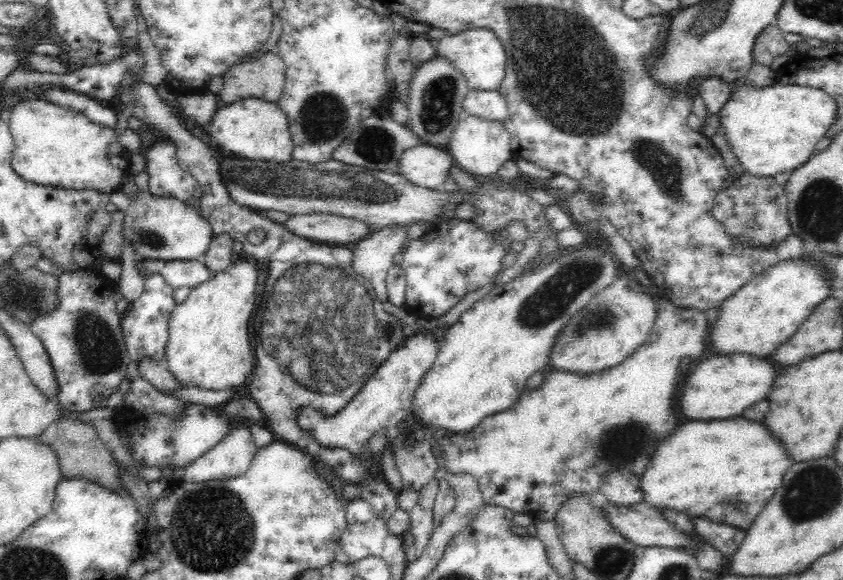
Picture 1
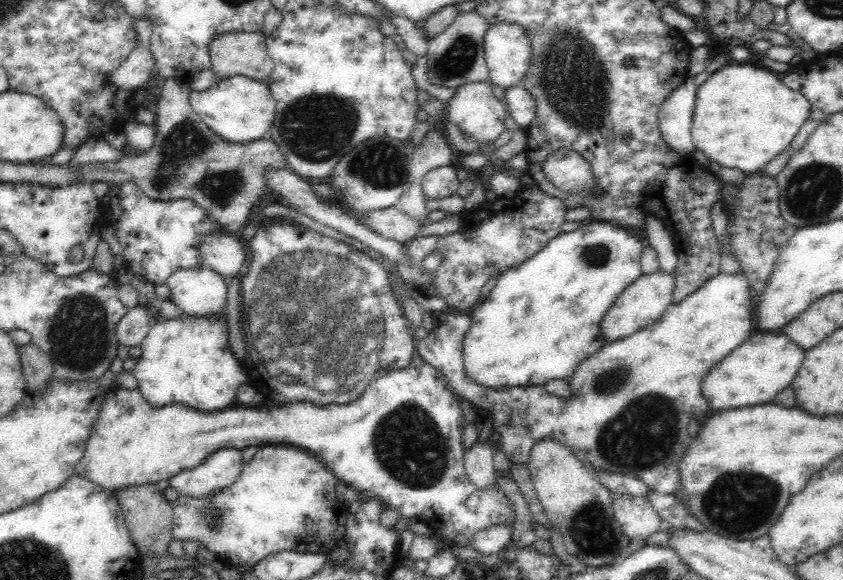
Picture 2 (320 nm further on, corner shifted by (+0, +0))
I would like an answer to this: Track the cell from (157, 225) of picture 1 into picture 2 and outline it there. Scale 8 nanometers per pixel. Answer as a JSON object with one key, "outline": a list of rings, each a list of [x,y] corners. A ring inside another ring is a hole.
{"outline":[[[220,230],[207,234],[200,247],[204,266],[214,269],[227,280],[244,272],[248,263],[248,250],[235,236]]]}

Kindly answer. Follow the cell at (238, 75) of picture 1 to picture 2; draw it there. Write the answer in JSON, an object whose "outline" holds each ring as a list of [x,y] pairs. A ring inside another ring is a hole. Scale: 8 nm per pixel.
{"outline":[[[230,30],[230,32],[218,32],[212,36],[207,49],[211,59],[210,69],[218,79],[243,74],[258,81],[266,82],[269,74],[272,74],[274,62],[267,54],[266,41],[262,31]]]}

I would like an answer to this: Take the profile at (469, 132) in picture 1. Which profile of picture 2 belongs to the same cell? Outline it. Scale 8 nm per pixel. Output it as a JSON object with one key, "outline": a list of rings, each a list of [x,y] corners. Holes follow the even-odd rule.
{"outline":[[[489,80],[480,82],[466,82],[462,86],[453,89],[454,94],[448,100],[448,117],[452,124],[461,128],[468,136],[475,138],[481,144],[496,140],[504,130],[504,115],[506,114],[505,105],[492,94],[492,84]]]}

